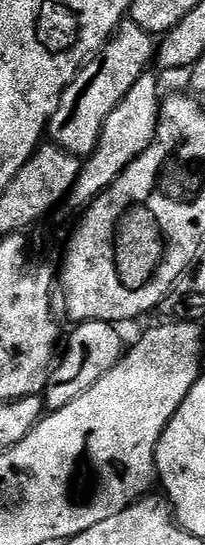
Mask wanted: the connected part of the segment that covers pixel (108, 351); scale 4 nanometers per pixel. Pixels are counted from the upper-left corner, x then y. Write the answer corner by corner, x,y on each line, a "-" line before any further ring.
84,320
73,325
70,333
65,333
60,344
60,351
50,369
50,377
46,383
44,404
50,412
68,406
68,402
80,398
84,390
96,386
112,366
116,366
124,355
122,336
115,325
108,320

